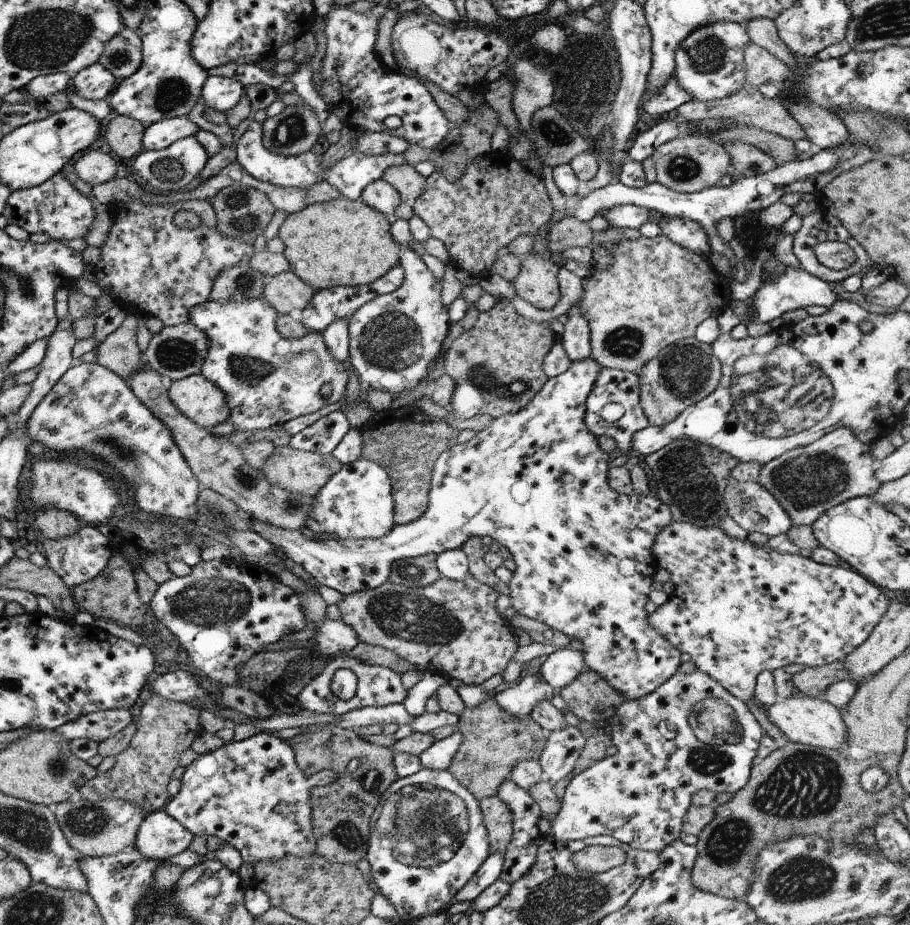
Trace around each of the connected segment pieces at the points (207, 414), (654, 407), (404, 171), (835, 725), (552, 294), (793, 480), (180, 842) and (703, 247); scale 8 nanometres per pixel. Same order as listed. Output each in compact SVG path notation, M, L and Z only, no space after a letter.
M200 373L171 382L167 392L173 407L196 426L211 430L229 419L222 391Z
M688 337L663 348L641 368L638 376L638 400L647 423L653 427L666 426L685 408L713 392L719 378L720 365L709 345Z
M406 163L386 169L381 179L393 186L400 202L410 205L424 192L426 186L426 179Z
M794 694L787 699L777 700L765 708L767 719L787 737L790 743L800 743L821 749L841 749L847 741L847 730L837 708L828 704L822 697L805 697Z
M530 252L520 258L520 270L512 281L514 294L534 308L549 312L559 301L558 268L551 259L533 256Z
M837 427L815 440L812 444L782 453L781 456L761 466L757 483L769 492L785 510L792 526L811 525L823 512L847 500L871 497L880 486L874 478L874 461L869 446L862 444L846 427Z
M160 809L144 816L134 848L149 859L166 860L184 852L191 840L192 835Z
M668 217L657 224L661 234L688 252L707 257L711 252L704 229L695 222L678 217Z

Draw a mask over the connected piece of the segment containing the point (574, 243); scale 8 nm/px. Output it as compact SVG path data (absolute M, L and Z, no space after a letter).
M571 215L549 226L547 247L550 252L561 252L568 247L589 247L593 232L586 221L579 221Z

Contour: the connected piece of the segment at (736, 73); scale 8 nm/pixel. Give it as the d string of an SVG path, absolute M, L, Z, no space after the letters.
M718 21L692 31L674 51L674 76L678 86L701 102L723 99L746 86L743 52L749 43L743 24Z

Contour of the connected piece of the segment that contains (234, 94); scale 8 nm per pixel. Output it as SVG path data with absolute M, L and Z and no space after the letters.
M207 75L200 96L203 97L205 106L227 112L239 102L245 88L245 84L241 84L237 78Z

